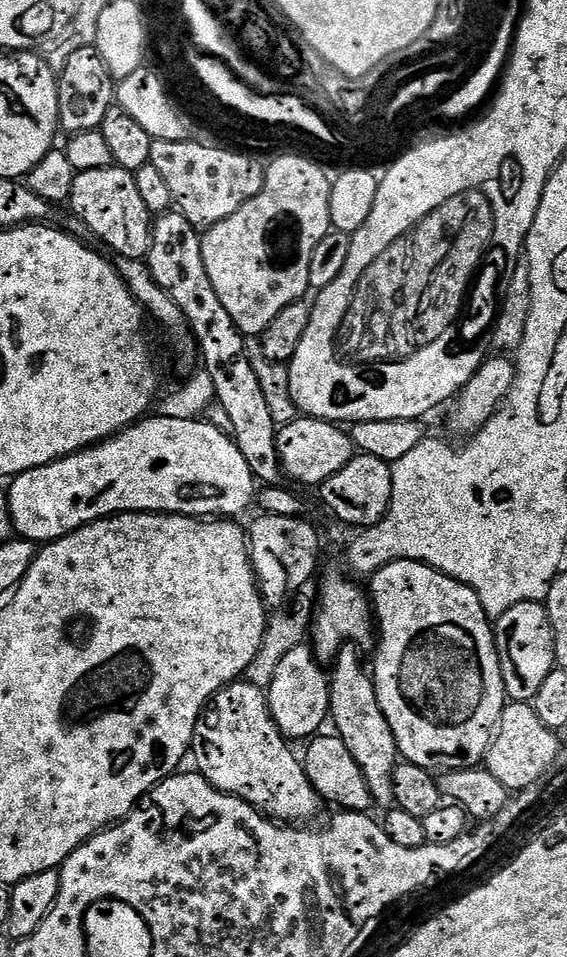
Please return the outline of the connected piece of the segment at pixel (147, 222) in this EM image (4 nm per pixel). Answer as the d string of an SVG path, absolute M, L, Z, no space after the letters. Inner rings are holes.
M115 166L77 172L74 190L70 190L67 203L73 214L105 244L103 247L109 253L117 252L117 257L126 260L144 260L147 257L152 245L154 216L146 210L146 202L142 202L134 172Z

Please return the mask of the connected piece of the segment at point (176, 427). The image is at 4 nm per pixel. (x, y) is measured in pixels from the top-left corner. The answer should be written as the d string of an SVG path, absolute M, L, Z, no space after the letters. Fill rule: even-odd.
M155 414L147 418L141 418L129 428L123 428L115 436L109 436L106 440L84 448L72 456L64 456L60 460L50 462L46 466L38 466L34 470L26 470L20 476L11 481L12 489L6 492L8 509L12 515L12 526L17 537L33 542L51 542L60 540L72 532L77 532L82 526L92 524L104 516L115 516L118 512L162 512L177 516L198 516L201 518L240 518L240 515L251 506L258 496L258 481L256 475L246 464L246 458L242 458L242 450L238 450L235 440L224 428L216 428L209 424L207 419L197 418L183 420L182 418L166 418Z

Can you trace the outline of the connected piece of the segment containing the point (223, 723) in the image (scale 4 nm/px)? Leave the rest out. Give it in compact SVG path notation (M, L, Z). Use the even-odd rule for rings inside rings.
M244 683L228 684L216 693L198 718L190 749L191 759L196 759L195 771L205 776L218 790L250 802L250 806L257 808L270 820L287 822L292 826L312 822L308 820L319 814L322 801L304 772L301 757L288 749L289 741L280 733L270 714L265 689L261 685L259 688L256 684Z

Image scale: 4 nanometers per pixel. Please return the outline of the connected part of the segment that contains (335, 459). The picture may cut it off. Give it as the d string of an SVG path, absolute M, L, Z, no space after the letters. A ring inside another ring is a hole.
M301 415L276 433L276 449L283 471L300 484L321 486L338 474L354 457L351 435L339 423Z

